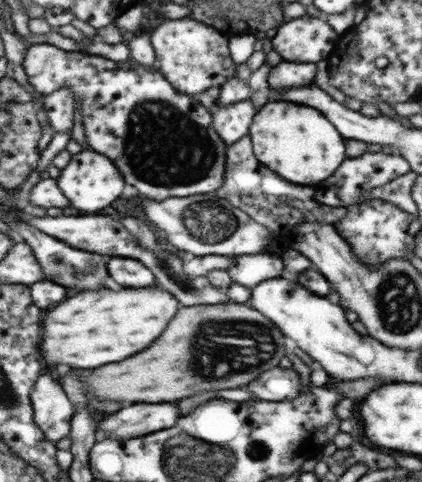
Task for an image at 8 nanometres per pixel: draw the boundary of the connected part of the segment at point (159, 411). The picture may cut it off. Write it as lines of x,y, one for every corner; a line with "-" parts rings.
142,403
114,413
100,428
110,439
134,439
176,427
180,417
182,409
174,403

